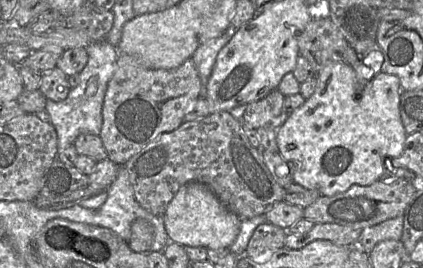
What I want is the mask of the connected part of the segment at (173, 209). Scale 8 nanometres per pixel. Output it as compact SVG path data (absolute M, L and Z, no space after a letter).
M198 181L182 185L164 213L169 242L189 247L228 249L238 236L241 222L242 219L229 210L208 186Z

